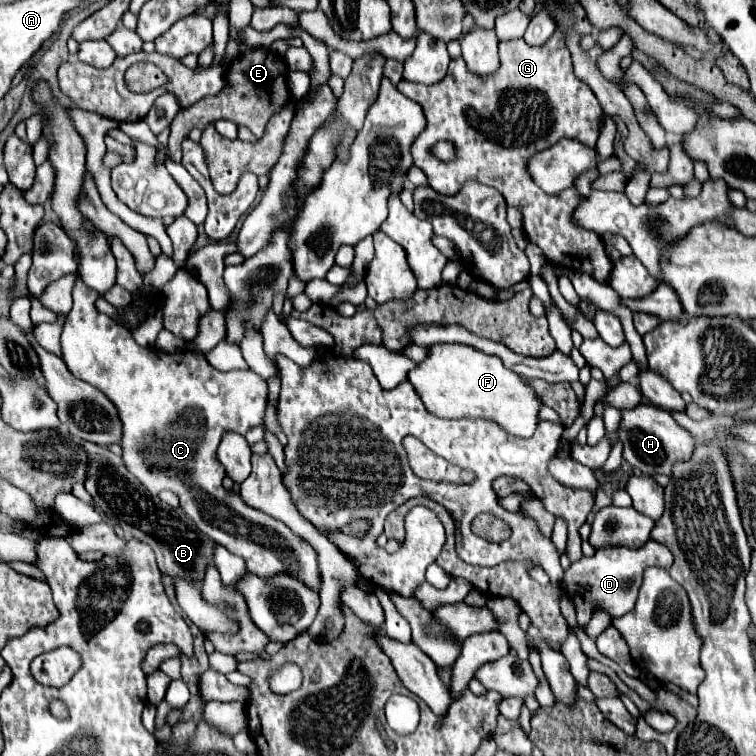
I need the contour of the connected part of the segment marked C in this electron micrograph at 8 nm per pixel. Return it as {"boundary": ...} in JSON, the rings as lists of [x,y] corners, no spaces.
{"boundary":[[[77,276],[73,286],[73,308],[65,316],[63,332],[61,332],[61,350],[63,362],[69,366],[71,374],[79,380],[89,382],[97,390],[101,390],[119,410],[119,418],[123,422],[123,462],[127,470],[137,476],[137,480],[151,492],[159,494],[161,490],[171,490],[181,500],[181,510],[195,522],[195,526],[213,538],[217,544],[225,546],[231,554],[241,556],[245,560],[247,572],[257,574],[261,578],[273,578],[281,572],[289,572],[289,576],[297,576],[303,580],[307,588],[319,592],[321,588],[321,572],[317,562],[315,548],[297,536],[291,528],[281,524],[281,520],[249,508],[233,490],[223,488],[225,468],[217,460],[217,446],[221,436],[227,430],[237,434],[245,434],[253,426],[263,424],[263,414],[267,406],[267,382],[251,372],[251,370],[233,370],[221,372],[213,368],[201,352],[181,350],[175,354],[165,354],[159,350],[149,350],[139,346],[127,328],[117,326],[107,314],[95,310],[97,292],[87,288],[83,280]]]}

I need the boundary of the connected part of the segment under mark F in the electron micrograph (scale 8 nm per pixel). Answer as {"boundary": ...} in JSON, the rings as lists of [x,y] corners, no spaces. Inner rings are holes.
{"boundary":[[[433,344],[427,348],[427,358],[419,362],[407,376],[425,408],[441,418],[491,418],[509,434],[529,438],[535,432],[541,400],[517,376],[507,370],[497,356],[483,354],[465,344]]]}

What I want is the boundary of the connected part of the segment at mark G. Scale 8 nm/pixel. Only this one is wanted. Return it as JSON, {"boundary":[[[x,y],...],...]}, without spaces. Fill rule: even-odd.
{"boundary":[[[559,28],[543,46],[529,46],[525,40],[499,42],[499,54],[501,54],[501,66],[493,76],[473,76],[465,68],[465,60],[455,58],[449,64],[447,76],[437,84],[427,86],[427,84],[409,82],[409,80],[401,80],[397,84],[399,92],[403,92],[407,98],[421,104],[427,118],[425,132],[411,146],[413,160],[427,174],[429,186],[441,194],[457,194],[463,188],[463,184],[469,180],[477,180],[485,186],[497,188],[507,200],[507,206],[515,206],[523,214],[523,228],[527,238],[543,250],[545,258],[551,264],[585,272],[593,276],[597,282],[609,284],[609,272],[613,270],[613,262],[609,260],[605,252],[603,238],[585,228],[577,228],[571,218],[577,204],[581,204],[583,196],[575,188],[567,188],[565,192],[559,192],[559,194],[541,192],[541,188],[537,188],[537,184],[533,184],[533,178],[529,176],[529,160],[533,158],[535,152],[549,148],[549,134],[551,134],[551,140],[577,138],[583,144],[595,147],[599,130],[601,130],[601,120],[603,120],[601,104],[595,98],[593,90],[583,80],[577,80],[577,76],[573,74],[571,52],[569,48],[565,48],[565,34],[561,34]],[[439,140],[449,140],[455,144],[457,158],[453,162],[443,162],[431,152],[431,148]]]}

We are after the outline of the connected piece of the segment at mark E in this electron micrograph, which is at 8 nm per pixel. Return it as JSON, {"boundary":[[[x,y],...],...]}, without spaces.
{"boundary":[[[251,48],[249,52],[237,56],[229,70],[225,72],[225,86],[215,96],[205,96],[197,104],[179,110],[177,116],[171,122],[171,134],[169,134],[169,158],[173,162],[181,162],[181,142],[183,136],[189,134],[189,130],[205,128],[207,124],[215,120],[231,120],[239,126],[247,126],[257,138],[261,138],[265,132],[265,126],[269,118],[279,112],[287,102],[291,100],[289,88],[285,84],[285,62],[265,48]]]}

